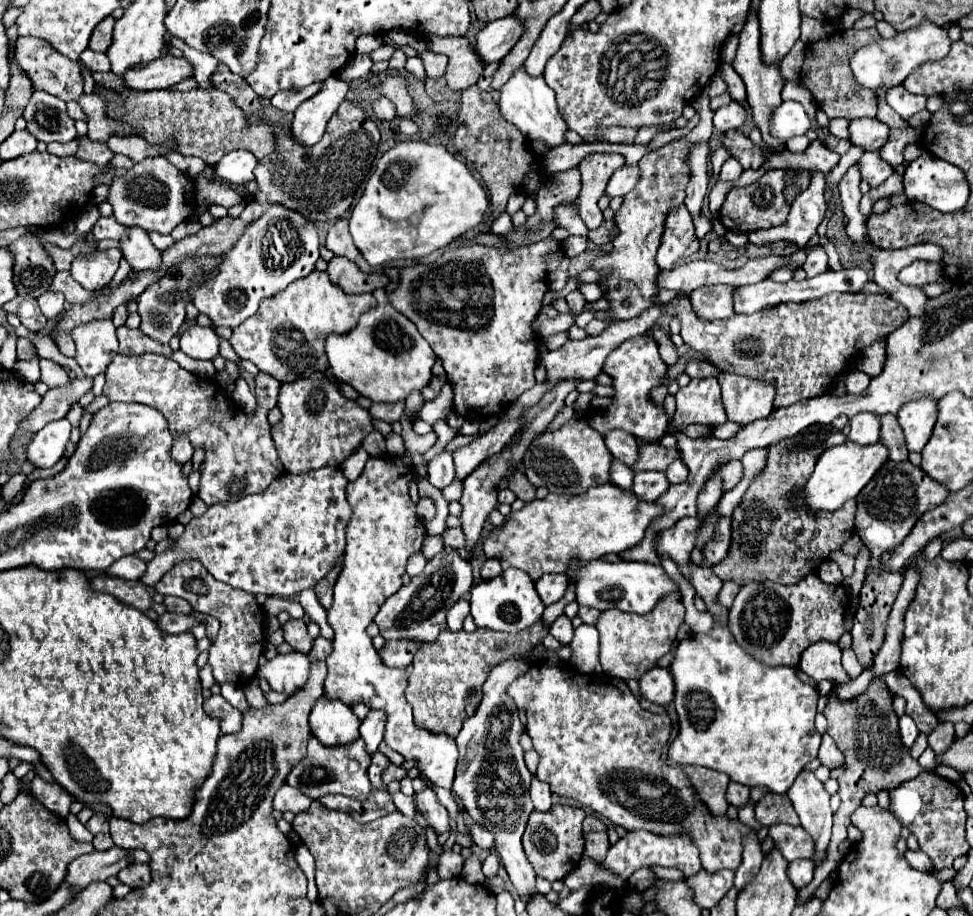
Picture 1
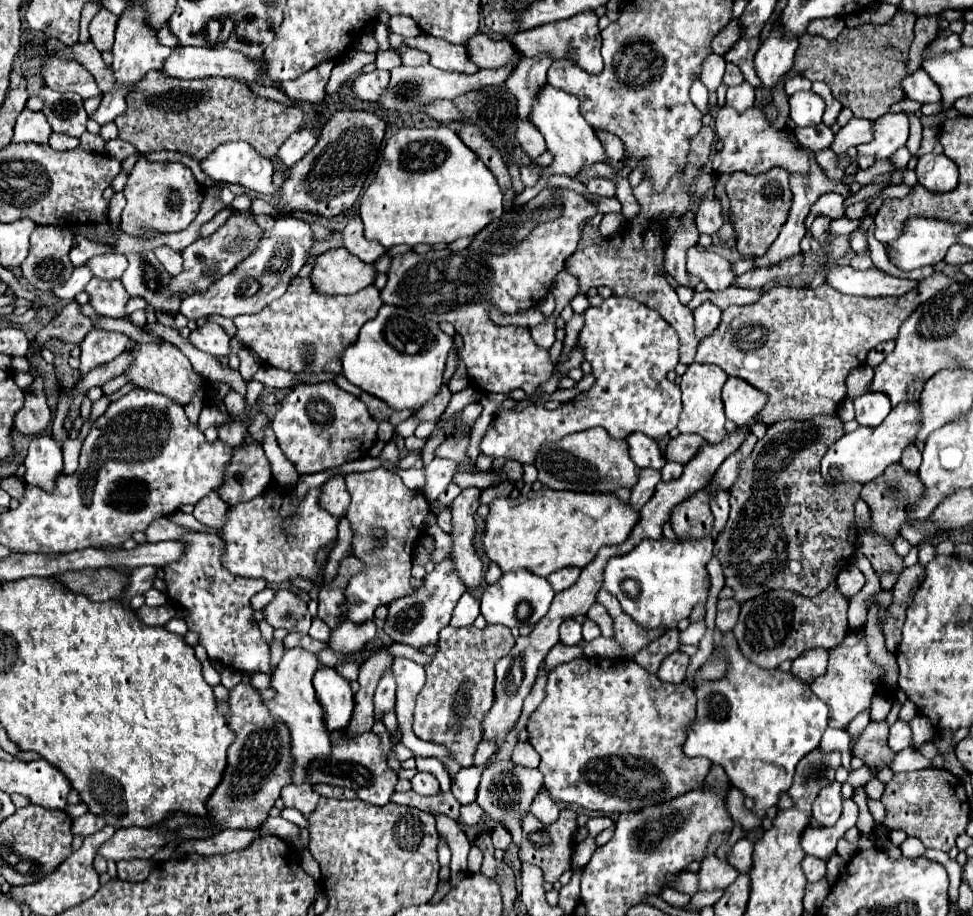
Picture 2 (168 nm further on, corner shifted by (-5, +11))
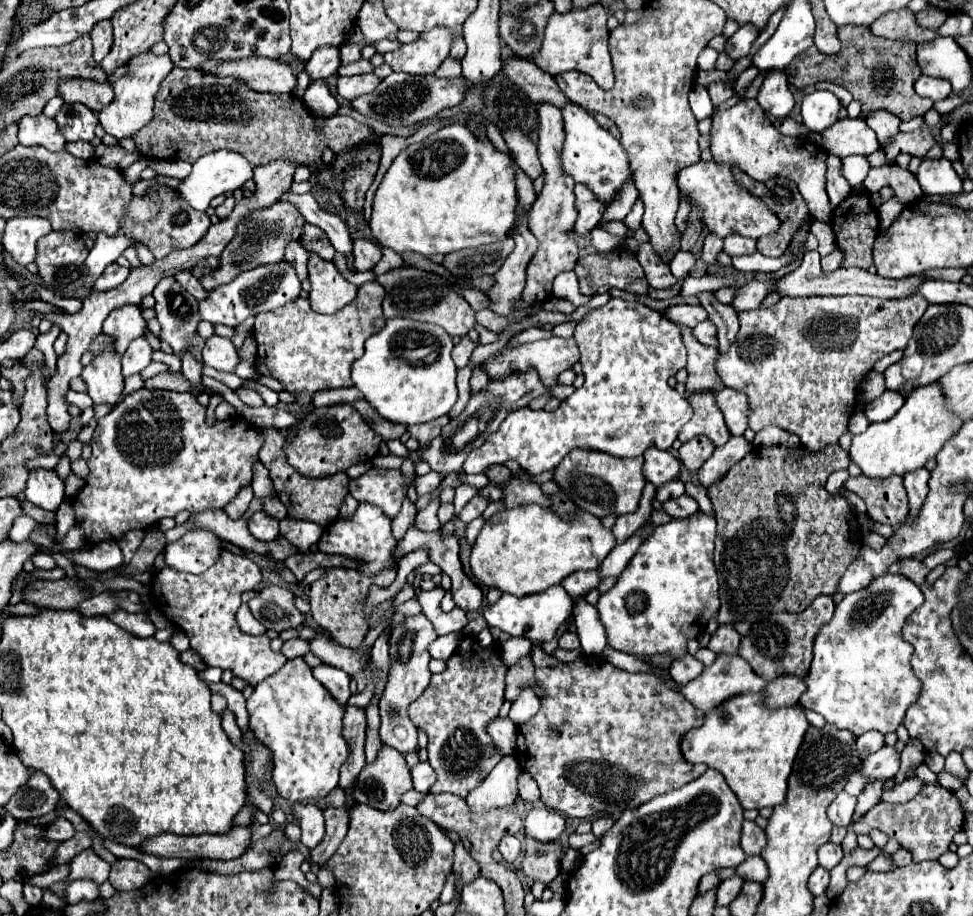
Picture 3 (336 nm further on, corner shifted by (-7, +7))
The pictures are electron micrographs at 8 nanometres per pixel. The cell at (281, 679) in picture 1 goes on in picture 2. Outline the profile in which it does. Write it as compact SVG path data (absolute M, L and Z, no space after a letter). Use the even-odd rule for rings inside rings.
M302 648L286 650L282 660L278 662L276 670L272 672L272 688L276 690L276 698L268 700L266 706L270 708L270 714L280 718L288 724L290 736L292 736L292 758L294 758L294 774L292 782L300 784L304 782L306 768L314 758L330 754L330 732L324 726L322 708L316 700L314 686L312 686L312 674L318 670L318 658Z

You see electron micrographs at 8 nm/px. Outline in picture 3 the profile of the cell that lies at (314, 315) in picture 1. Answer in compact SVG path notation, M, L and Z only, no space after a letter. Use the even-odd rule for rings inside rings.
M368 282L358 288L352 306L344 306L332 316L314 312L306 298L296 298L272 312L258 314L254 324L254 338L258 342L258 356L254 362L256 370L262 376L278 380L284 390L296 396L300 406L310 404L320 390L352 386L352 362L364 354L364 342L384 328L386 320L382 316L382 300L384 288L378 282ZM372 306L376 306L376 318L372 318Z

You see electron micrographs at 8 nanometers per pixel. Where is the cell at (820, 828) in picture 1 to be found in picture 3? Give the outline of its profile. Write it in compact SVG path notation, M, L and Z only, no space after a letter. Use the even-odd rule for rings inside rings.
M840 792L836 796L836 800L830 804L828 808L828 818L834 826L848 826L852 822L852 814L854 814L854 806L856 806L856 798L846 794L846 792Z

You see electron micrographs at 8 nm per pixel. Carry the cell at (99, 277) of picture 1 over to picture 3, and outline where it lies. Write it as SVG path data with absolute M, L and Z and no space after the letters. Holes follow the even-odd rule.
M112 264L112 266L108 266L108 268L104 270L104 274L96 280L94 290L104 292L104 290L112 290L112 288L120 286L120 284L128 278L128 272L130 272L130 270L124 268L124 266L120 266L120 264Z

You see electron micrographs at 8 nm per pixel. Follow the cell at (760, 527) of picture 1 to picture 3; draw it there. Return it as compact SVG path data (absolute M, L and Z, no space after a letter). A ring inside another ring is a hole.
M836 444L822 452L798 448L754 448L736 462L724 478L708 488L708 498L718 520L714 564L720 578L720 610L718 624L730 624L740 636L748 634L764 614L788 610L802 612L820 594L836 592L844 570L858 558L864 534L858 526L856 512L842 496L826 492L824 484L834 470L848 466L848 454Z

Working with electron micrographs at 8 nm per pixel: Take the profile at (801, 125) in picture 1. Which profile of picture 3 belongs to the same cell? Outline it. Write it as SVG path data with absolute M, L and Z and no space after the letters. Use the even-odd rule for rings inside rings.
M816 90L804 96L804 102L802 102L804 126L812 132L824 132L828 126L832 126L838 120L840 108L842 104L832 92Z

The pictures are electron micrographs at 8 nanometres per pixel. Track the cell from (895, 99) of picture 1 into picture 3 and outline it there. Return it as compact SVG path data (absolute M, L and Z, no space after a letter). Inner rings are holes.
M922 74L914 82L914 90L916 90L916 94L926 96L930 100L944 100L950 96L952 86L948 86L948 80L944 80L944 78L928 78Z

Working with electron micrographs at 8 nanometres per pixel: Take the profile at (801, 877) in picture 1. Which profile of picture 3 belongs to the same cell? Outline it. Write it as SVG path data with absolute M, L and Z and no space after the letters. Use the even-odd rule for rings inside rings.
M818 866L818 868L812 872L810 880L808 880L808 890L810 890L814 896L820 896L820 894L826 892L828 882L830 882L830 872L824 870L822 866Z

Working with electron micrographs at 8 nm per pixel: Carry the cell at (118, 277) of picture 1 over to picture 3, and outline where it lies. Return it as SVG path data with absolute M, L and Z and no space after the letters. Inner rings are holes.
M122 306L110 312L110 316L104 322L104 334L110 334L116 338L114 350L124 352L130 344L130 340L142 336L146 332L146 320L140 314L138 306Z

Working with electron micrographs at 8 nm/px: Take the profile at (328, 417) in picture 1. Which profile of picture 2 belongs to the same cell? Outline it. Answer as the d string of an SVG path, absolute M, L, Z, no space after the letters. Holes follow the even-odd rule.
M320 382L298 384L288 390L280 410L272 418L272 430L296 470L300 474L314 474L368 456L376 442L378 422L372 420L360 398L340 390L334 382Z

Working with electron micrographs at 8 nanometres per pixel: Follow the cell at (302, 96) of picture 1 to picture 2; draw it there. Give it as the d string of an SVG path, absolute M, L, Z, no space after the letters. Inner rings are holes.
M322 62L314 70L302 74L296 80L288 80L280 84L280 90L290 98L298 102L310 102L310 104L322 104L326 96L326 82L330 78L330 70L334 68L334 62Z

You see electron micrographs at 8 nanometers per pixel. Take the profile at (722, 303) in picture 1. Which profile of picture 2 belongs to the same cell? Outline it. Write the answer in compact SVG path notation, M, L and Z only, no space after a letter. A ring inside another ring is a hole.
M704 302L702 306L698 306L698 310L694 310L696 338L702 340L708 334L712 334L720 322L720 316L722 316L722 310L718 310L718 306L712 306L710 302Z

